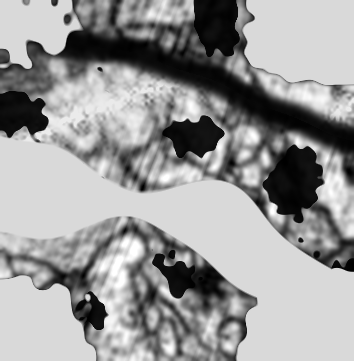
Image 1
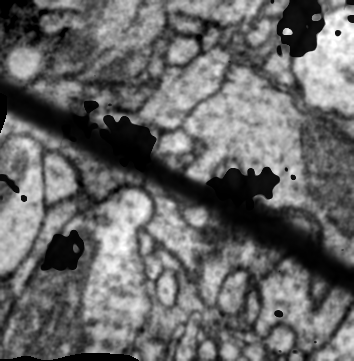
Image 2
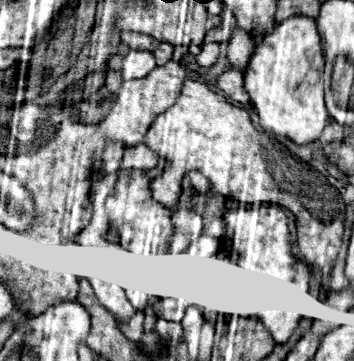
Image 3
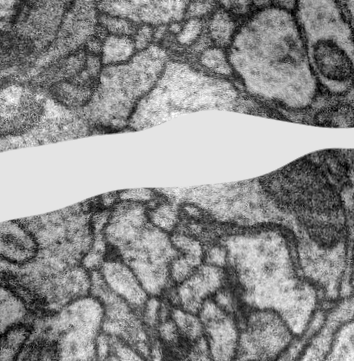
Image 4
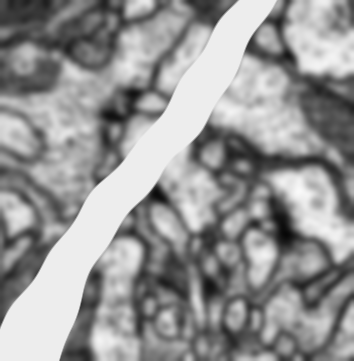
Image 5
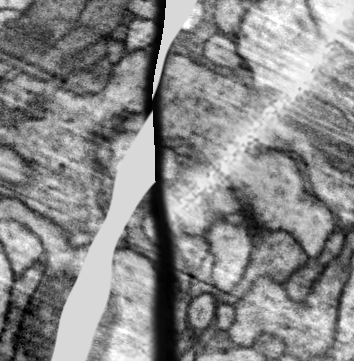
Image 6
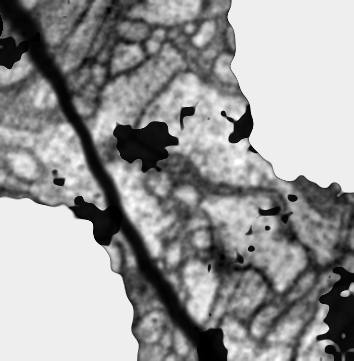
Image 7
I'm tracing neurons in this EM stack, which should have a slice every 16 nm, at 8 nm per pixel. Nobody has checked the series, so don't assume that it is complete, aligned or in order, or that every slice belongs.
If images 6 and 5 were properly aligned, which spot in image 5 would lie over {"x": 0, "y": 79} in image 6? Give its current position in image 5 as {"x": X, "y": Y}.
{"x": 6, "y": 44}

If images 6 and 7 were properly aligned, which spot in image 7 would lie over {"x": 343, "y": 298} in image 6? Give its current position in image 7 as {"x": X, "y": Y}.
{"x": 302, "y": 338}

